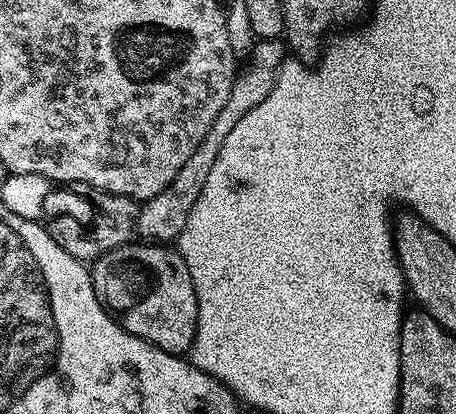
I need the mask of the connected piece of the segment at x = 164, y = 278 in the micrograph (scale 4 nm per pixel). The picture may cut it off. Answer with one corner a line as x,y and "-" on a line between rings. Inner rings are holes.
158,242
125,243
99,256
89,265
89,270
90,282
94,287
96,298
117,320
118,325
128,330
128,334
136,338
144,338
144,342
173,356
189,353
196,332
198,307
188,266
184,266
181,256
173,247
163,246

